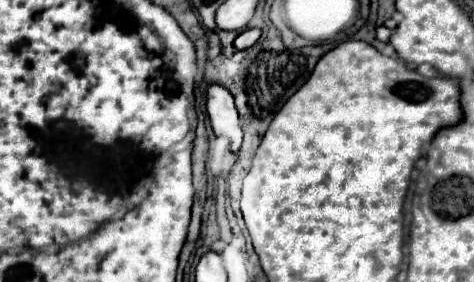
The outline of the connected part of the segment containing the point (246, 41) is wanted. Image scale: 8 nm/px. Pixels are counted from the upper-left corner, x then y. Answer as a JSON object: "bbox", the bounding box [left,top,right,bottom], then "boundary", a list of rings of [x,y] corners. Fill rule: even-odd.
{"bbox":[234,27,260,49],"boundary":[[[252,27],[252,29],[242,31],[242,33],[236,37],[234,45],[236,45],[238,49],[248,49],[248,47],[252,47],[252,45],[254,45],[258,39],[260,39],[260,29]]]}

